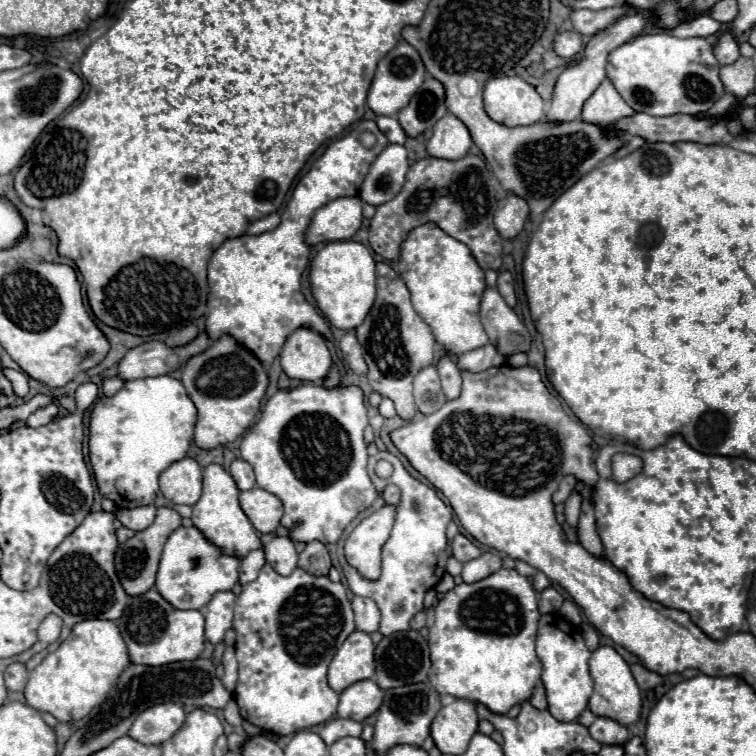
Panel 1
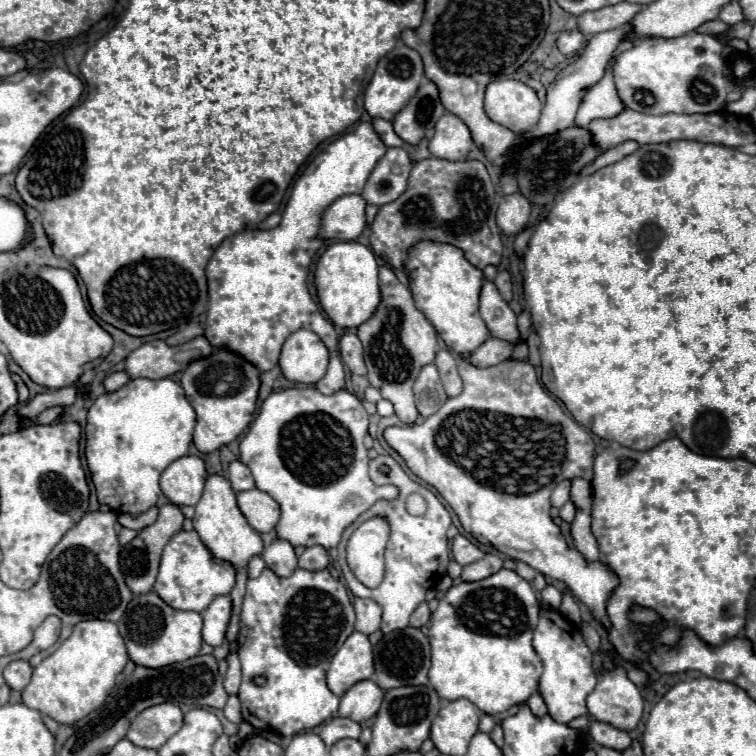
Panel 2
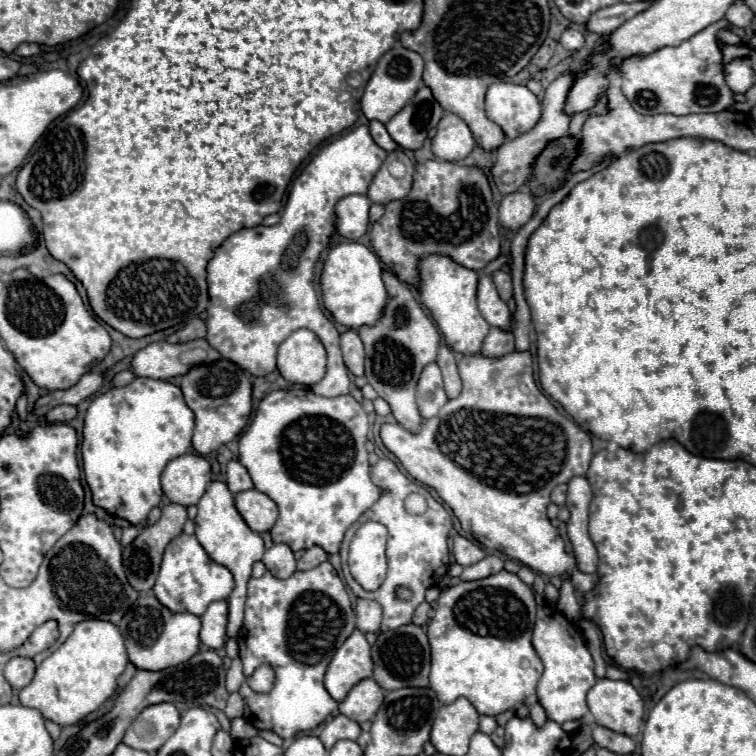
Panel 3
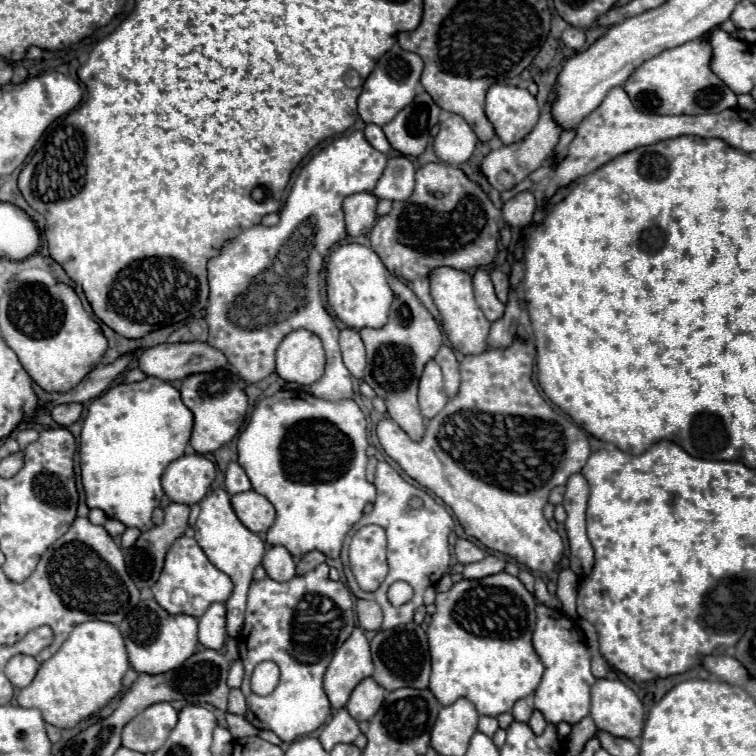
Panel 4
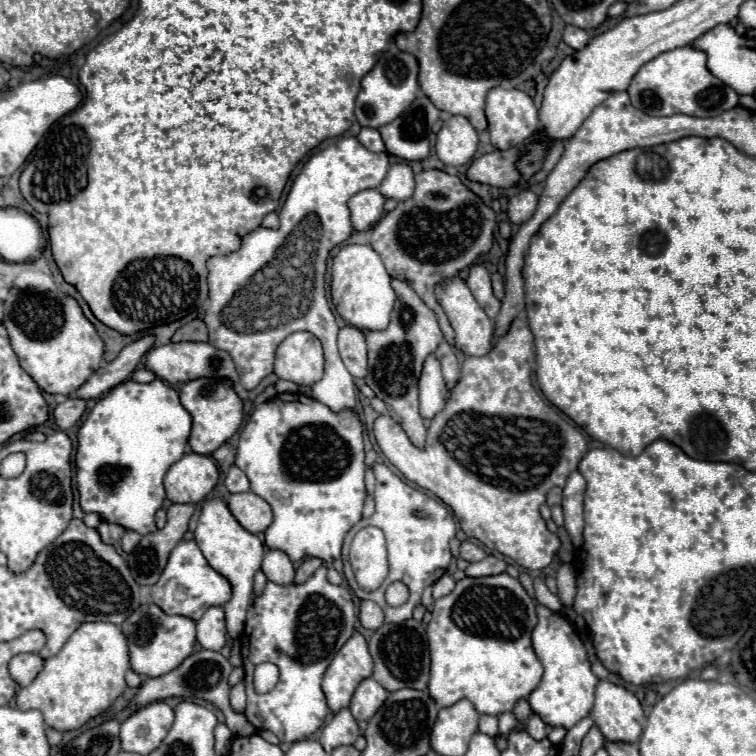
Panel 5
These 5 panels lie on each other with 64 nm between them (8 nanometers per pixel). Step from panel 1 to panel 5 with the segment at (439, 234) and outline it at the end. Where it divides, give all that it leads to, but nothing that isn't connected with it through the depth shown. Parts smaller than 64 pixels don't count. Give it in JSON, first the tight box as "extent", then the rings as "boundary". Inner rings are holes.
{"extent":[436,276,494,356],"boundary":[[[458,276],[452,280],[446,280],[442,288],[436,288],[436,298],[442,304],[444,312],[450,318],[450,324],[456,332],[456,348],[462,350],[466,356],[486,356],[492,350],[494,340],[494,322],[486,316],[486,312],[480,308],[480,304],[474,300],[472,292],[468,290],[466,282]]]}

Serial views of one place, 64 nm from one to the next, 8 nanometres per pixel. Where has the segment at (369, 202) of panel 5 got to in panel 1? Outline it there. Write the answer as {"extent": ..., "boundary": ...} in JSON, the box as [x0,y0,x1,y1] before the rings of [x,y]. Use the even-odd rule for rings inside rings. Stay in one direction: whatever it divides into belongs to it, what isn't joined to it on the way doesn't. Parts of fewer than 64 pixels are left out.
{"extent":[306,196,362,246],"boundary":[[[358,196],[332,200],[314,214],[306,240],[312,246],[332,240],[350,240],[360,230],[362,218],[362,200]]]}

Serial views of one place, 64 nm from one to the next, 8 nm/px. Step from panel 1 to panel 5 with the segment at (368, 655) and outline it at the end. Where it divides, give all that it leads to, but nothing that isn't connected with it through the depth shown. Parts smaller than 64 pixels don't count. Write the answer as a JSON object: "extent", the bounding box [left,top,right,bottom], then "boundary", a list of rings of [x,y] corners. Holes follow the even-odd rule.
{"extent":[322,634,372,712],"boundary":[[[354,634],[334,656],[332,664],[324,672],[322,692],[326,696],[328,708],[332,712],[340,712],[340,708],[348,708],[356,686],[372,676],[372,656],[368,652],[368,644],[362,634]]]}

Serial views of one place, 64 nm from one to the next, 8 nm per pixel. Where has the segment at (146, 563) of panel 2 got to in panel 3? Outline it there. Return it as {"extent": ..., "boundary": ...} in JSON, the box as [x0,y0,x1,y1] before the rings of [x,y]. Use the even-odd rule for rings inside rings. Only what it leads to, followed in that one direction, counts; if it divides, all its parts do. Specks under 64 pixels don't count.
{"extent":[122,504,188,592],"boundary":[[[166,504],[162,508],[162,518],[152,524],[152,526],[146,526],[140,530],[138,538],[124,548],[122,556],[124,556],[124,568],[126,568],[126,576],[128,576],[128,582],[138,590],[138,592],[144,592],[144,590],[150,590],[156,582],[156,576],[158,576],[158,570],[160,570],[160,564],[162,564],[162,556],[164,556],[164,548],[170,544],[172,538],[176,538],[182,528],[184,528],[184,522],[188,520],[188,514],[186,514],[186,506],[180,506],[180,504]]]}

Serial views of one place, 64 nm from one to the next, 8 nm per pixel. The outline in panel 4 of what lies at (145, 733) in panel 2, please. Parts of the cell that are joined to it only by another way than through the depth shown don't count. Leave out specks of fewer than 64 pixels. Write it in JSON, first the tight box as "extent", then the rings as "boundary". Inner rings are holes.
{"extent":[122,702,178,754],"boundary":[[[168,702],[148,706],[132,718],[122,730],[122,746],[128,750],[152,754],[164,744],[170,730],[176,726],[178,714]]]}

